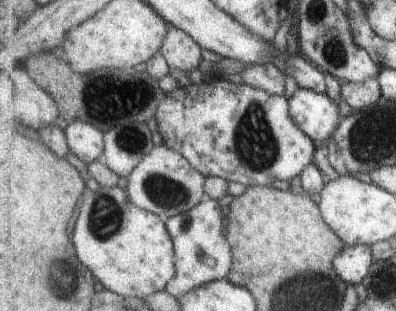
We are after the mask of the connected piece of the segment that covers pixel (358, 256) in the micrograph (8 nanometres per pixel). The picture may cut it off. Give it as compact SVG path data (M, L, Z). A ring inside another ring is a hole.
M350 245L337 256L335 263L343 279L347 279L349 283L363 283L369 277L371 267L375 265L375 258L374 246Z

